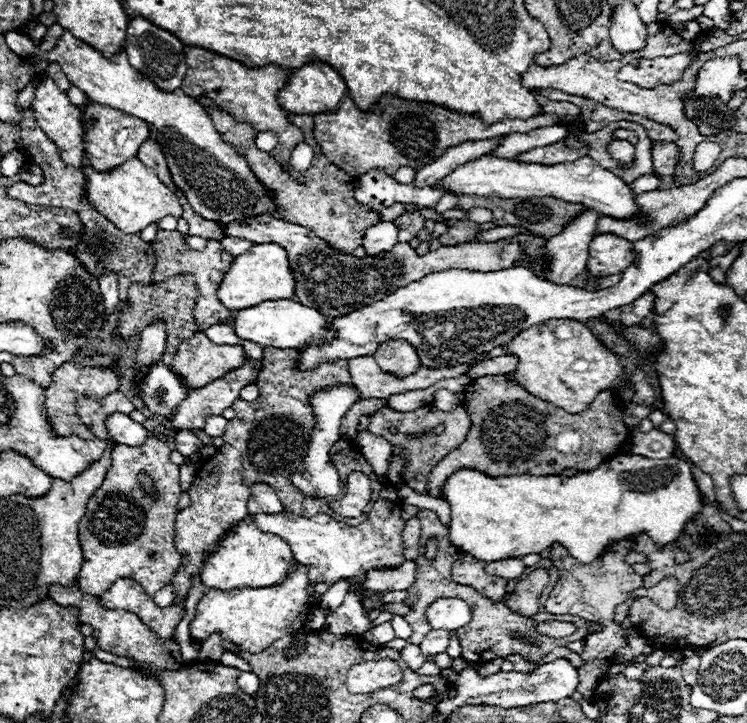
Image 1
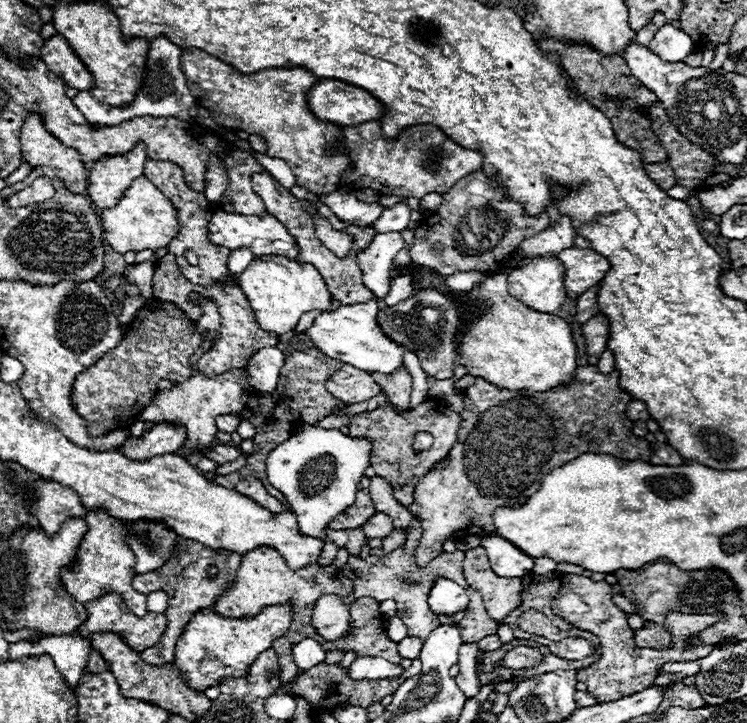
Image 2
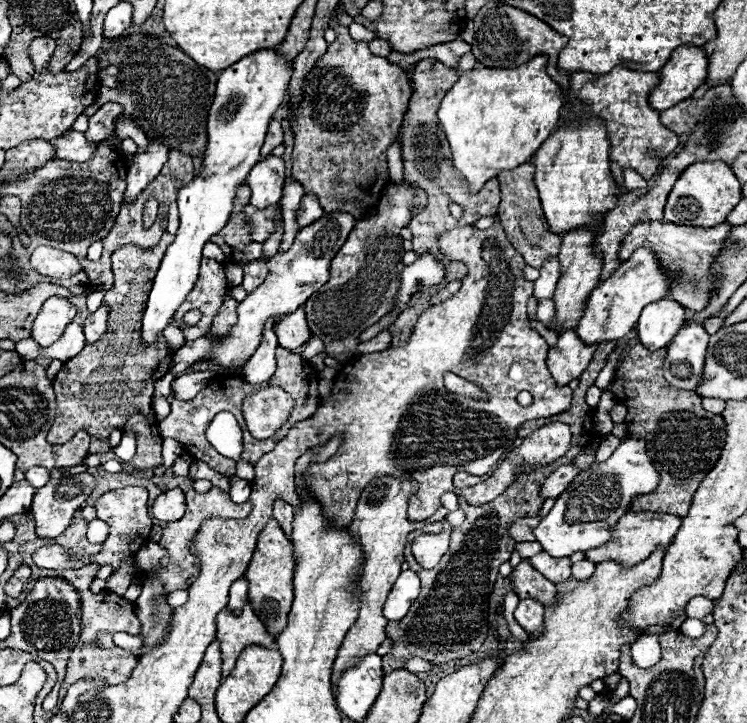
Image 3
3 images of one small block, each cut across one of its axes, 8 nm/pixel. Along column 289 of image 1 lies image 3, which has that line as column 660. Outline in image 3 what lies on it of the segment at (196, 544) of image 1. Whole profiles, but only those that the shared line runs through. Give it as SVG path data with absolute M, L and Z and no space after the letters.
M636 344L628 356L620 362L620 366L616 368L616 376L614 382L610 384L608 390L614 390L620 394L620 402L628 408L626 414L626 436L624 438L642 438L646 440L646 448L648 448L648 456L652 460L652 464L656 466L656 470L660 472L660 484L654 492L644 494L644 496L636 496L630 504L632 510L642 510L642 512L664 512L664 514L674 514L674 516L686 516L692 496L698 488L698 484L704 480L704 476L714 468L722 448L724 448L724 440L726 440L726 424L724 418L718 414L708 414L702 408L702 398L696 396L696 392L688 392L688 390L680 390L680 388L672 388L666 380L664 380L664 364L666 358L666 348L656 350L656 352L648 352L648 348L644 348L642 344Z

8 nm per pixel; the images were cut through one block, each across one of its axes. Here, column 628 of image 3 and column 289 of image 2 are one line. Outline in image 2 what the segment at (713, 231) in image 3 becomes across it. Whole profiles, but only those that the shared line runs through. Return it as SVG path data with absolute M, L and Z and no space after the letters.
M218 210L218 212L214 212L214 216L208 224L208 230L210 230L210 240L214 244L228 246L228 250L248 248L250 252L254 252L254 256L282 254L282 256L288 256L288 258L296 258L296 254L298 254L296 240L290 236L286 226L270 214L266 214L266 216L244 216L244 214Z

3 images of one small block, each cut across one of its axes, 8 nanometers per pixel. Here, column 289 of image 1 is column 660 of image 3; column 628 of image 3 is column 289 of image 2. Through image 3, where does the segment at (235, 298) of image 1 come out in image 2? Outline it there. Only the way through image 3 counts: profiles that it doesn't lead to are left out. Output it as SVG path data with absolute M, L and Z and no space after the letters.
M258 256L252 264L238 276L238 284L246 294L256 322L274 334L292 332L298 318L310 310L328 310L330 308L330 292L320 272L312 264L302 264L298 260L286 256Z

